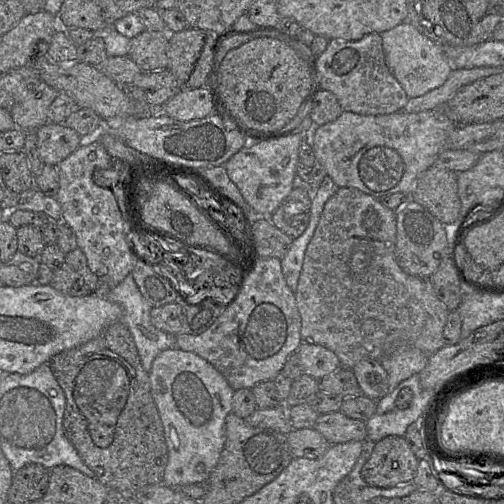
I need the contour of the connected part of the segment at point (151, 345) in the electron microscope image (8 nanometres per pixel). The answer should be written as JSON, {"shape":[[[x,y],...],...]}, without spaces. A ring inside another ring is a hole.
{"shape":[[[131,273],[106,296],[122,308],[121,321],[137,347],[141,364],[149,372],[154,359],[164,350],[177,348],[176,335],[156,328],[150,317],[152,307],[141,295]]]}

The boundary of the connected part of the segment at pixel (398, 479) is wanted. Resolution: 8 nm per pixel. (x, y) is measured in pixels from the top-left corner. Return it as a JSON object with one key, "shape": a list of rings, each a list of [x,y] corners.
{"shape":[[[390,435],[375,443],[373,452],[361,471],[372,487],[389,489],[413,481],[419,459],[404,437]]]}

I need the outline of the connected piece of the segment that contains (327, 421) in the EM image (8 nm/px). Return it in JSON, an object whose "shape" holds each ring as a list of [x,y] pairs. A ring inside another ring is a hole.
{"shape":[[[340,411],[319,415],[314,429],[330,444],[367,439],[366,422],[349,418]]]}

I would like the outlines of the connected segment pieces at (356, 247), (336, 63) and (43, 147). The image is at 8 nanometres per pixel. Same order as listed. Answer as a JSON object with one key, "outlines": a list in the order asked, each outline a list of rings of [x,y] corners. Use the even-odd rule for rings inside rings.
{"outlines":[[[[339,188],[325,203],[319,223],[306,248],[295,298],[301,317],[301,343],[317,344],[329,349],[339,358],[342,368],[352,369],[358,362],[365,359],[381,360],[402,348],[414,347],[426,354],[433,354],[444,346],[443,330],[450,311],[437,297],[431,278],[409,275],[396,262],[395,212],[383,206],[379,199],[355,188]]],[[[370,33],[357,41],[329,40],[325,51],[314,59],[319,89],[335,95],[342,111],[361,115],[395,113],[407,104],[409,97],[385,63],[382,38]]],[[[49,121],[36,130],[37,149],[44,164],[57,166],[80,146],[80,135],[63,123]]]]}

